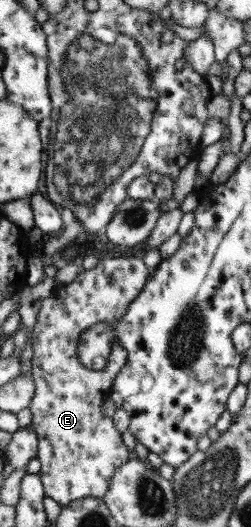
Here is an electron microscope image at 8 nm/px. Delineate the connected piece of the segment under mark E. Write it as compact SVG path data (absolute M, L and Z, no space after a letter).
M140 258L99 259L94 268L79 272L72 282L54 289L53 296L43 302L36 326L31 331L29 337L33 347L31 374L36 383L36 394L29 409L33 415L31 423L39 436L40 448L37 458L41 463L41 469L38 474L44 483L46 497L53 498L63 507L79 499L105 499L107 491L111 489L115 470L134 456L133 452L127 449L115 420L107 418L102 410L102 405L109 397L119 372L128 364L127 348L123 347L119 340L115 340L107 365L102 370L95 371L82 362L78 347L84 331L98 323L114 325L128 313L131 303L143 294L152 276L152 270Z

